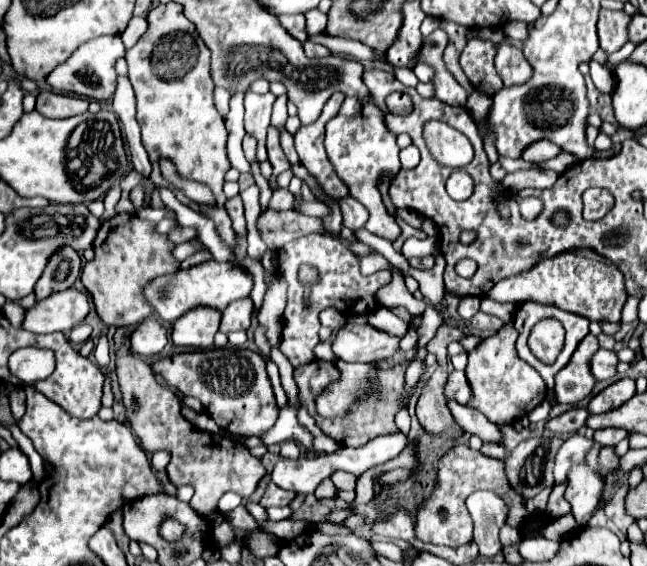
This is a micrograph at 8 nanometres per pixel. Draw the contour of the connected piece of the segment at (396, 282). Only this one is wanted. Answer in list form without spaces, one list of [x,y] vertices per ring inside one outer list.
[[[401,270],[399,272],[393,272],[393,278],[391,282],[381,288],[379,292],[379,304],[381,306],[405,306],[413,316],[421,316],[427,308],[425,302],[417,300],[405,286],[403,282],[403,276],[401,276]]]

